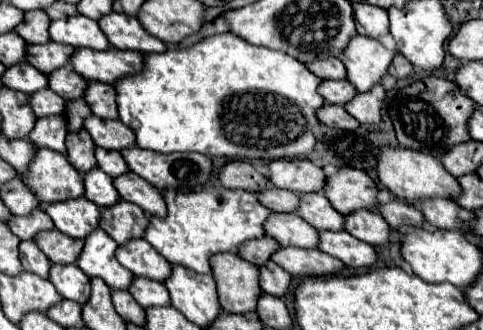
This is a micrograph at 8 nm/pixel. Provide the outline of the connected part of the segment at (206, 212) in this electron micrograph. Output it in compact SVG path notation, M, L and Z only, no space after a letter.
M202 188L200 192L164 192L168 204L168 216L164 220L152 216L150 226L144 234L148 240L170 264L190 268L198 274L212 274L210 258L220 252L238 252L242 242L264 238L264 222L270 218L270 210L260 204L258 196L246 190L228 190L228 188Z

